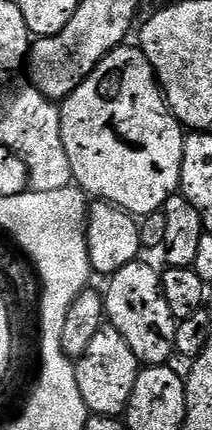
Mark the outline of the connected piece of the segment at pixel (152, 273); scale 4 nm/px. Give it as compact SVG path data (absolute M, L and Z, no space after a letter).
M136 260L125 264L125 268L121 268L116 274L110 275L111 282L105 289L105 297L107 300L107 322L113 328L117 328L117 332L121 332L121 336L125 336L125 344L129 344L129 348L133 348L133 356L139 358L140 363L149 366L161 366L166 364L171 354L175 352L175 328L176 320L173 312L169 312L169 303L165 301L163 295L163 280L160 271L154 270L149 263L144 260Z

